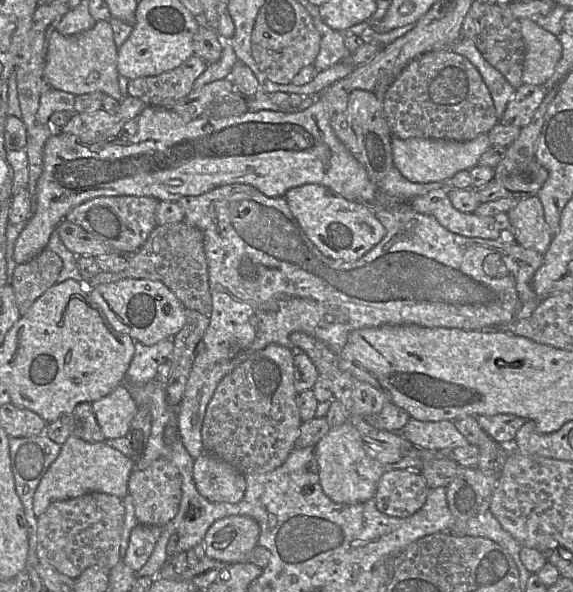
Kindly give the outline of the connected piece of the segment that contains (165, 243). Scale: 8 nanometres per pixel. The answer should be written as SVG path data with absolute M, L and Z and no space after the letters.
M185 222L156 226L145 244L137 252L127 256L128 266L123 271L117 273L101 271L88 281L91 287L128 278L160 281L176 295L185 308L209 317L212 312L212 297L201 230Z

